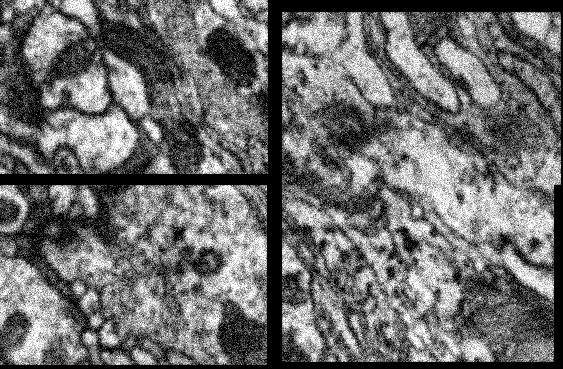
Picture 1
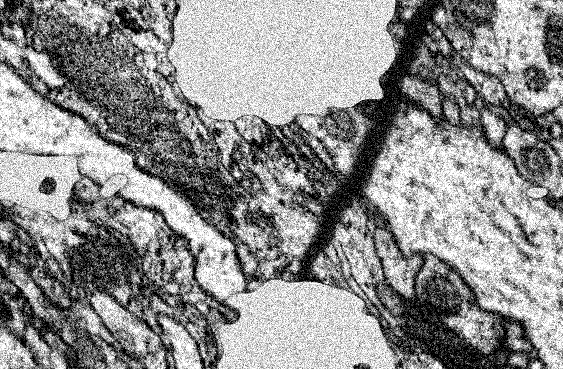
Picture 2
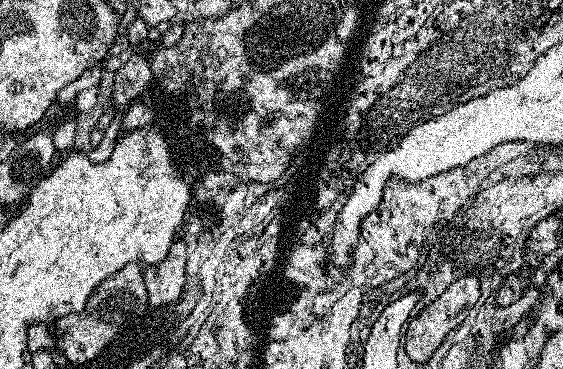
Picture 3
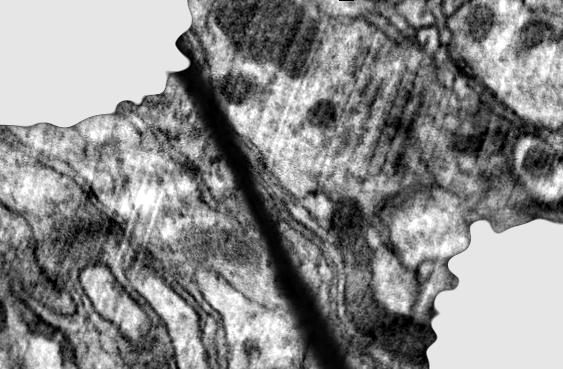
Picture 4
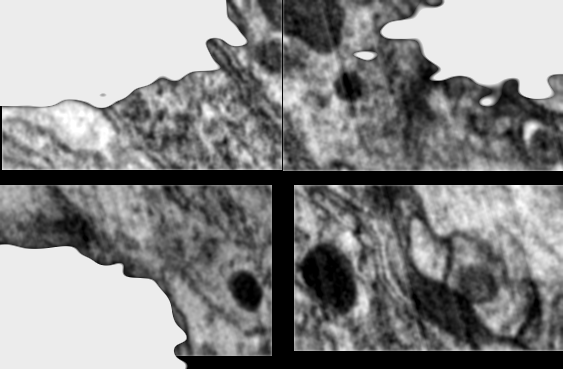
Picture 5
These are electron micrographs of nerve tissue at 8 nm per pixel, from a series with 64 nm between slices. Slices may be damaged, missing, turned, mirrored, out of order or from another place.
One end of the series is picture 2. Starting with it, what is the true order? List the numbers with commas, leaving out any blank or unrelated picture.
2, 3, 5, 4, 1

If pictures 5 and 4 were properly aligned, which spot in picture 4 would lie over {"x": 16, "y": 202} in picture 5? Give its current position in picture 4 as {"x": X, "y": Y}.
{"x": 50, "y": 202}

